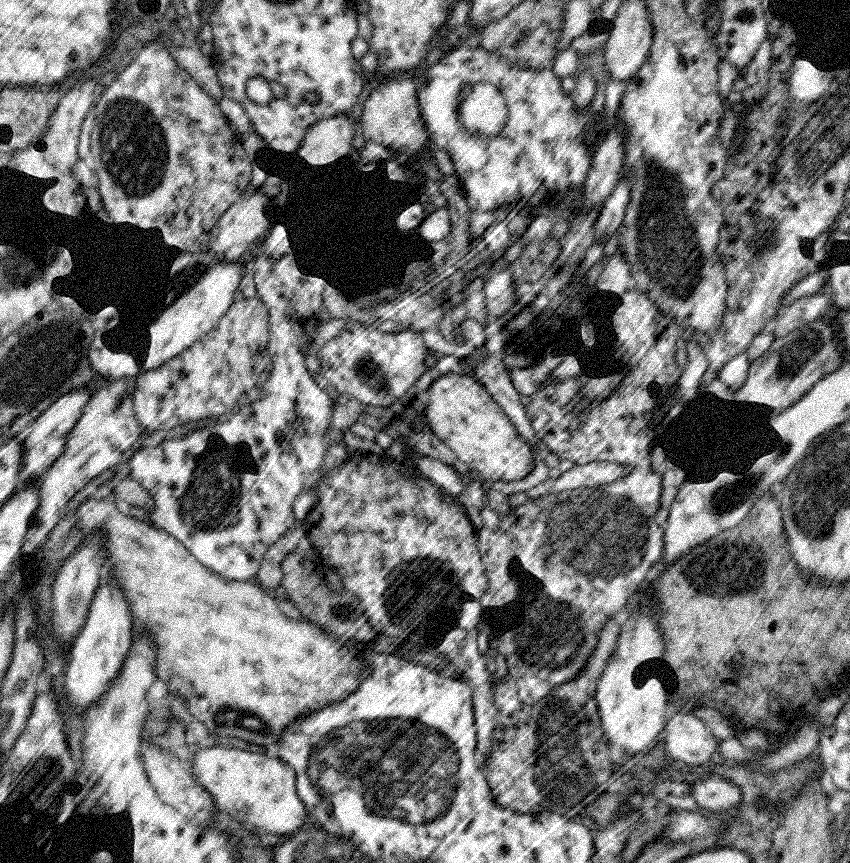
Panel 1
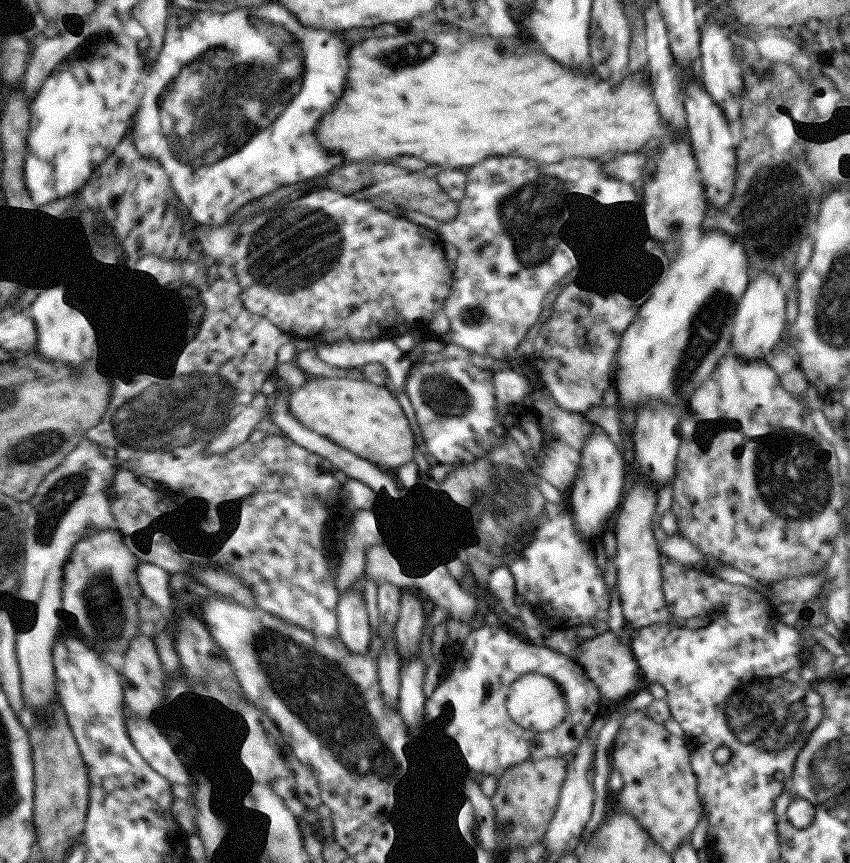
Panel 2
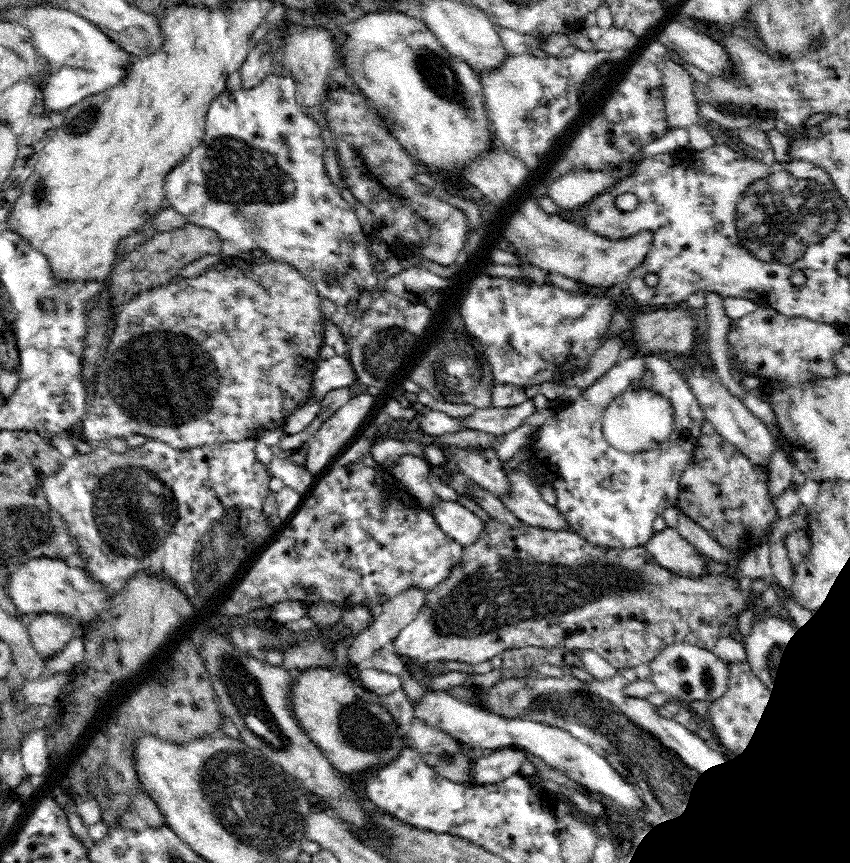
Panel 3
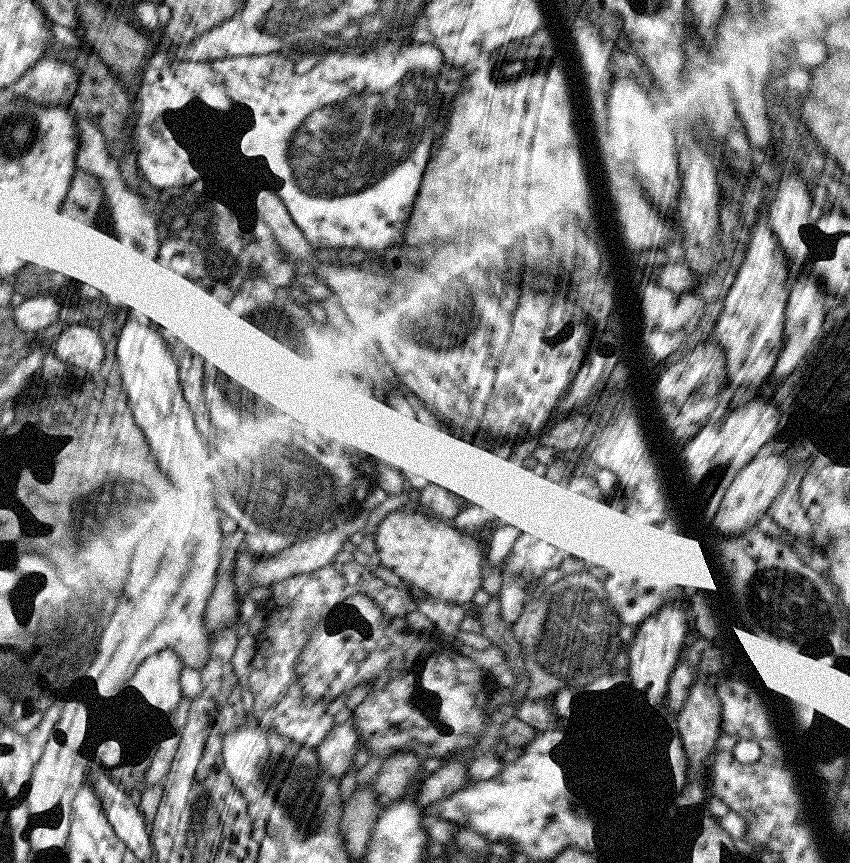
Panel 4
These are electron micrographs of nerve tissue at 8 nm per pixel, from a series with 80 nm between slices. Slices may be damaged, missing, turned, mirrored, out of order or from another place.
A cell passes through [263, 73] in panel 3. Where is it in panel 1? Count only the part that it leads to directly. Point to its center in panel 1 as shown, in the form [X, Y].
[130, 490]

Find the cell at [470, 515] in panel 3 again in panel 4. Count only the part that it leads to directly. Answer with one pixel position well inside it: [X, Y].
[337, 747]

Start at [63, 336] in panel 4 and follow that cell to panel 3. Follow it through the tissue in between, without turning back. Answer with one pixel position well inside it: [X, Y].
[48, 634]

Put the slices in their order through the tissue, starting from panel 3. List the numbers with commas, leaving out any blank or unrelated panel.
3, 2, 1, 4

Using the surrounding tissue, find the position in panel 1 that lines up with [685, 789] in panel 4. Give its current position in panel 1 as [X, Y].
[382, 90]

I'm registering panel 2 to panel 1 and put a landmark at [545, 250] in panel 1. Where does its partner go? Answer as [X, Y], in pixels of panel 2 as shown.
[427, 634]

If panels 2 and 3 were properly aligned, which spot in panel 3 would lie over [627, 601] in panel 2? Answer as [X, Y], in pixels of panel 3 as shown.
[591, 283]

